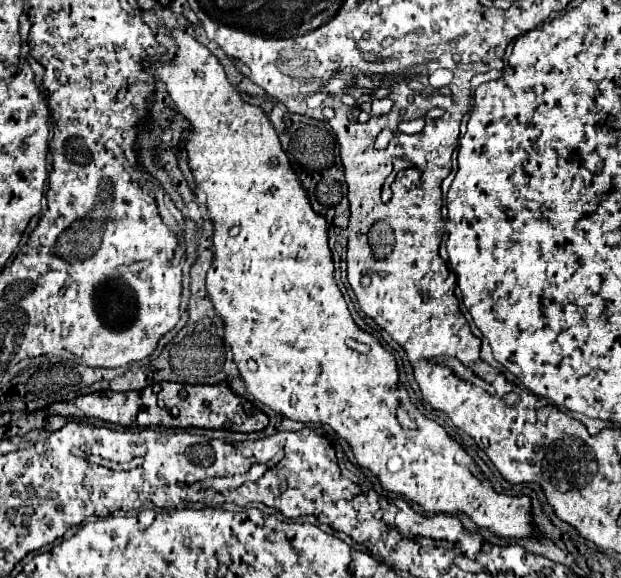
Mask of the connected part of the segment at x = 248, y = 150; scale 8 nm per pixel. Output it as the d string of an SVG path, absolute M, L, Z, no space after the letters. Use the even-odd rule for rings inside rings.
M172 29L170 31L170 37L174 39L176 43L176 55L174 59L168 59L168 61L154 61L150 65L152 71L156 69L162 69L162 83L172 99L172 105L174 109L178 111L178 115L182 115L186 121L188 121L188 129L186 129L186 151L188 151L188 161L190 161L190 169L192 169L192 175L194 175L194 183L196 187L204 193L206 197L206 207L208 207L208 213L210 213L210 219L212 219L212 225L214 225L214 235L212 235L212 243L214 243L214 259L212 259L212 267L208 269L208 277L206 277L206 291L208 291L208 297L216 309L216 313L222 317L222 323L224 323L224 343L230 347L232 351L232 361L236 363L238 371L240 371L240 379L244 381L246 385L246 393L250 393L256 401L260 401L262 405L274 409L276 413L288 417L288 419L294 419L294 421L300 421L300 423L326 423L330 425L342 439L346 439L354 451L354 457L358 461L360 467L366 467L370 469L382 483L382 487L386 491L392 491L392 493L398 493L398 495L404 495L408 497L410 501L418 503L426 513L464 513L468 515L476 527L480 529L488 529L490 533L494 533L496 537L500 539L510 539L510 541L518 541L518 539L532 539L532 541L542 541L544 535L538 533L536 525L534 525L534 517L532 517L532 499L528 495L520 495L520 497L504 497L504 495L498 495L492 487L490 487L490 481L480 473L480 477L476 477L472 473L472 465L474 459L462 449L460 443L456 443L454 439L448 437L448 433L434 421L426 419L424 415L420 415L420 411L410 403L408 399L408 393L406 389L398 383L398 367L396 367L396 359L392 353L388 353L380 341L374 336L364 333L352 319L348 307L346 307L346 301L338 289L338 285L334 283L334 261L332 259L332 253L330 253L330 247L328 247L328 227L326 227L326 219L318 213L314 213L312 205L310 205L310 199L308 199L308 193L306 189L302 187L298 175L294 173L290 161L288 161L288 155L284 153L282 145L280 145L280 139L278 139L278 133L274 129L274 125L270 123L270 119L266 117L266 113L262 111L262 107L258 105L250 105L242 99L242 95L228 83L226 79L226 73L224 73L224 67L220 65L218 57L214 57L204 45L200 45L194 37L190 37L188 33L182 33L178 29ZM276 155L280 159L280 167L278 169L270 169L268 167L268 157ZM350 339L356 339L360 343L366 343L368 345L368 353L358 353L356 349L352 349L348 345ZM402 407L408 417L412 419L414 427L412 429L404 429L396 417L396 409Z

